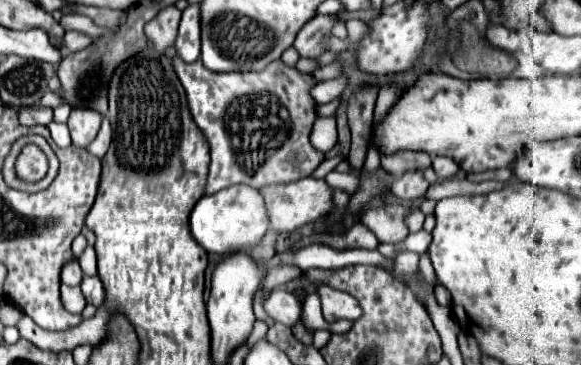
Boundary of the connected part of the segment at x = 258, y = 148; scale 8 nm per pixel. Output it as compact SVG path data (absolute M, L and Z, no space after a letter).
M173 59L173 67L187 91L193 119L211 147L205 193L217 193L237 183L263 189L265 185L297 181L309 177L323 161L323 153L309 139L317 119L317 103L311 97L317 79L311 73L299 73L283 61L273 61L259 73L215 73L201 59L193 63Z

